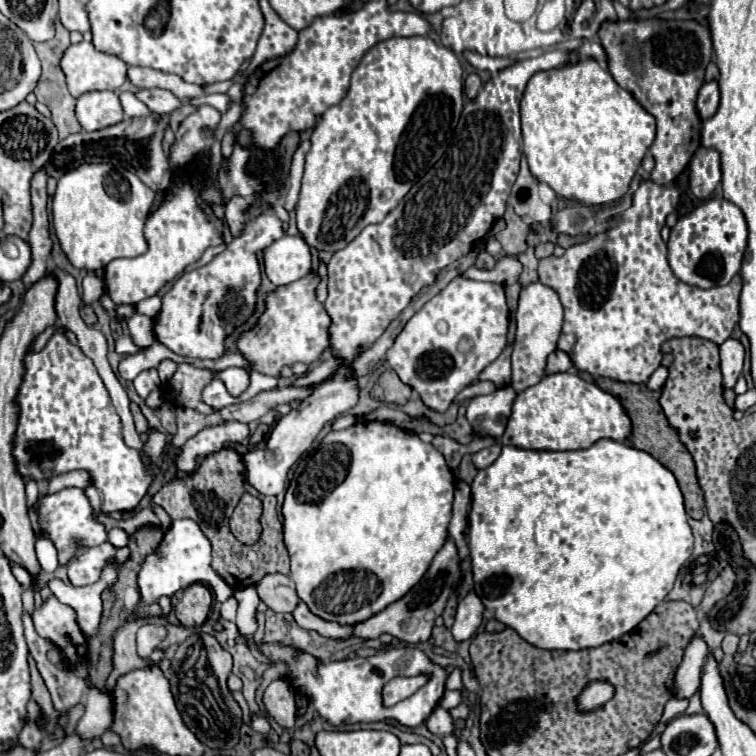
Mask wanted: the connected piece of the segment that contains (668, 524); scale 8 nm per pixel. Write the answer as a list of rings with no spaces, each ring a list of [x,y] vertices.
[[[598,440],[594,446],[586,448],[586,450],[574,450],[574,452],[550,452],[550,450],[524,450],[524,448],[516,448],[516,446],[502,446],[502,452],[500,456],[488,466],[488,468],[482,468],[478,470],[474,482],[472,482],[472,504],[470,504],[470,514],[468,514],[468,548],[470,548],[470,558],[472,564],[472,574],[474,574],[474,590],[478,594],[478,598],[482,600],[482,604],[494,612],[496,620],[500,620],[502,624],[514,628],[528,644],[536,646],[536,648],[544,648],[544,650],[584,650],[584,648],[596,648],[596,646],[602,646],[606,642],[612,642],[624,634],[628,634],[630,630],[634,630],[664,598],[666,594],[672,590],[674,586],[674,580],[678,576],[678,570],[682,568],[682,564],[690,558],[692,554],[692,530],[690,530],[690,524],[688,524],[688,516],[686,516],[686,510],[684,510],[684,498],[682,498],[682,492],[680,492],[680,486],[674,478],[674,474],[664,468],[656,458],[652,458],[650,454],[642,452],[642,450],[636,450],[628,444],[622,444],[622,442],[616,442],[616,440]]]

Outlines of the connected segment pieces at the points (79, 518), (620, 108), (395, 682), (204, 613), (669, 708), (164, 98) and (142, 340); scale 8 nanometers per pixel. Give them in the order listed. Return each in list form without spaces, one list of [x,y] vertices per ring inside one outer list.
[[[66,488],[66,490],[60,490],[52,496],[46,496],[42,500],[42,506],[40,506],[40,512],[38,512],[38,524],[40,524],[42,532],[58,548],[58,560],[60,562],[68,562],[76,554],[78,544],[98,546],[98,544],[108,540],[104,526],[98,524],[96,518],[92,518],[92,506],[88,504],[84,490],[80,490],[80,488]]]
[[[584,58],[584,60],[578,60],[576,64],[570,64],[570,66],[564,66],[564,68],[554,68],[554,70],[548,70],[548,72],[538,72],[536,76],[530,78],[526,90],[524,90],[524,96],[522,96],[520,102],[520,121],[521,131],[523,138],[523,155],[526,157],[528,166],[530,166],[530,172],[536,180],[540,182],[546,182],[558,196],[562,198],[568,198],[568,200],[576,200],[584,206],[602,206],[602,204],[616,204],[630,188],[630,182],[636,174],[636,170],[640,168],[642,164],[642,158],[646,154],[646,150],[650,148],[650,144],[654,142],[654,136],[656,136],[656,122],[654,122],[654,116],[648,114],[642,104],[624,88],[620,88],[612,74],[602,68],[594,58]]]
[[[414,676],[414,678],[392,678],[386,686],[384,686],[384,706],[392,706],[404,698],[408,698],[410,694],[414,694],[424,682],[428,680],[428,676]]]
[[[192,584],[182,592],[182,596],[176,604],[176,616],[178,616],[180,624],[186,628],[202,626],[208,618],[210,604],[212,604],[210,590],[202,584]]]
[[[672,698],[672,700],[666,704],[666,708],[664,708],[664,714],[662,714],[662,718],[660,718],[660,724],[666,724],[670,718],[684,714],[686,706],[688,706],[688,700],[686,700],[686,698],[682,698],[682,700]]]
[[[140,90],[138,98],[156,114],[170,114],[180,106],[180,100],[168,90]]]
[[[136,314],[128,320],[130,336],[138,346],[150,346],[154,344],[154,332],[152,332],[152,320],[148,316]]]

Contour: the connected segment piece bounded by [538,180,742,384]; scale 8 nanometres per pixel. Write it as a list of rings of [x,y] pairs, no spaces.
[[[652,180],[642,182],[634,192],[632,206],[616,216],[618,226],[590,238],[584,244],[568,248],[560,258],[548,256],[540,260],[540,282],[554,288],[564,306],[564,326],[558,340],[558,350],[572,358],[578,372],[588,372],[592,376],[618,382],[648,382],[652,372],[662,364],[660,346],[666,340],[698,336],[720,345],[732,334],[734,324],[740,320],[740,274],[736,274],[730,284],[708,290],[684,284],[674,276],[668,264],[668,246],[660,238],[660,230],[666,222],[666,216],[676,208],[678,196],[676,184],[656,184]]]

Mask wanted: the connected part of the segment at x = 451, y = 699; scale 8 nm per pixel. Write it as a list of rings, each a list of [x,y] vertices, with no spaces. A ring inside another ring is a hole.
[[[444,692],[444,700],[440,700],[440,706],[446,710],[452,710],[456,706],[460,706],[462,702],[462,692]]]

